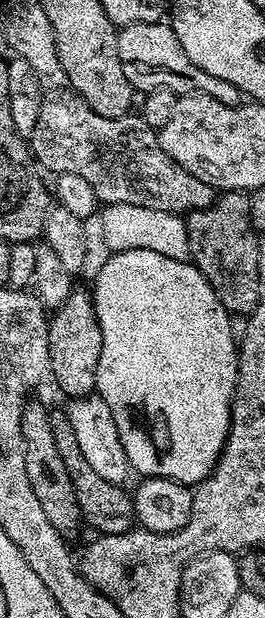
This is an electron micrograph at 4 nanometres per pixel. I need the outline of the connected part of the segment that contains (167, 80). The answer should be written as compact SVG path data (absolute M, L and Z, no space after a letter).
M149 22L148 24L128 24L118 30L118 51L120 64L124 68L124 76L128 76L131 86L144 91L168 88L182 94L207 94L220 104L237 106L244 96L228 80L216 80L216 76L208 76L204 68L196 68L188 56L184 56L184 48L180 48L180 40L176 40L176 32L165 22Z

